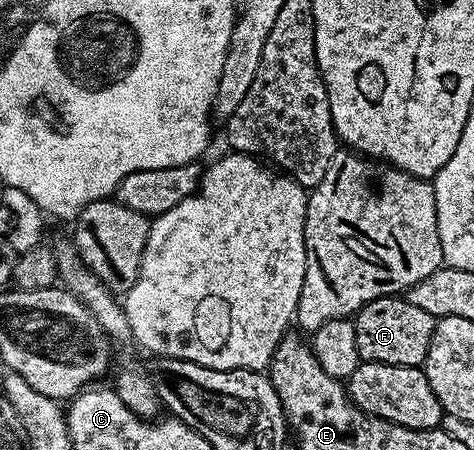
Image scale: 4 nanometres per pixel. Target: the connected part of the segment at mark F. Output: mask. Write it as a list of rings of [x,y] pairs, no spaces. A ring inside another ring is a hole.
[[[405,296],[378,297],[358,310],[353,318],[356,331],[356,351],[362,361],[389,365],[421,366],[432,343],[436,319],[421,307],[412,307]]]

